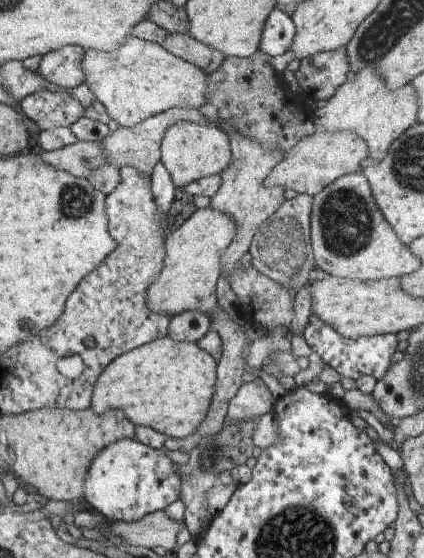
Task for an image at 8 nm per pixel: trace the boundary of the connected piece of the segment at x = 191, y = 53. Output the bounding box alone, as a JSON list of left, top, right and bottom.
[163,34,226,74]

